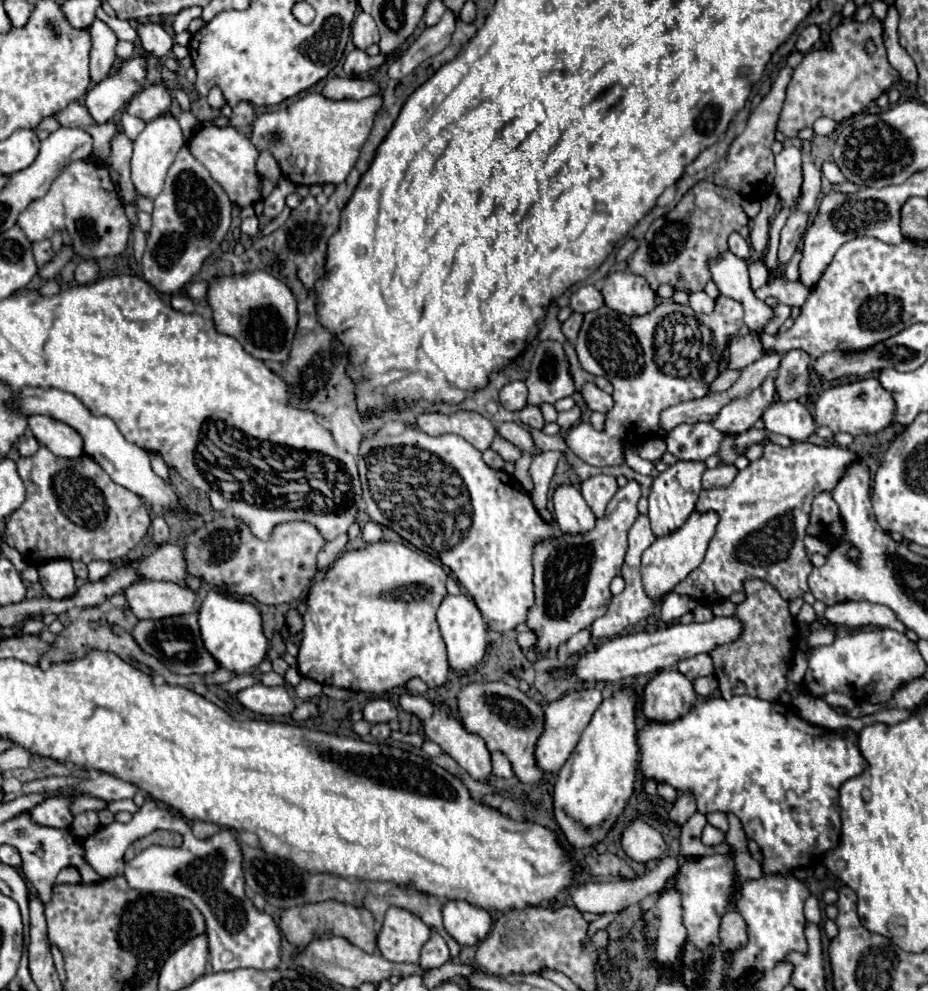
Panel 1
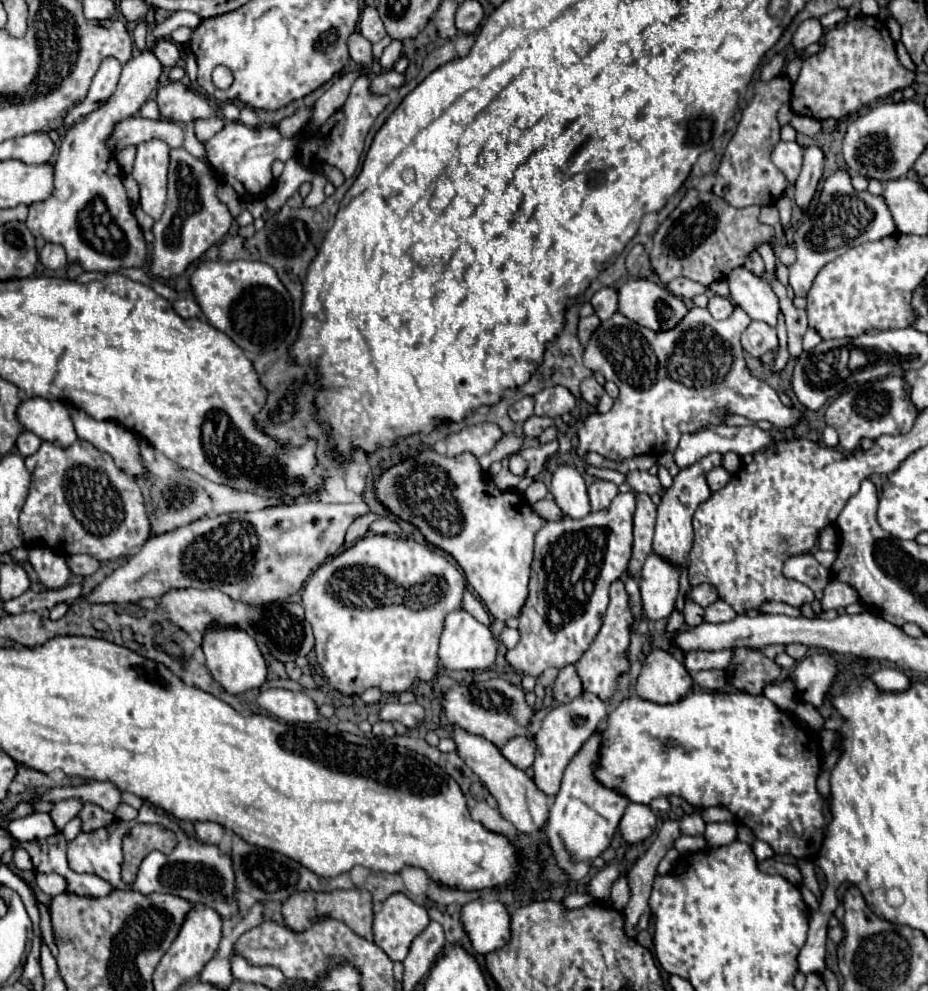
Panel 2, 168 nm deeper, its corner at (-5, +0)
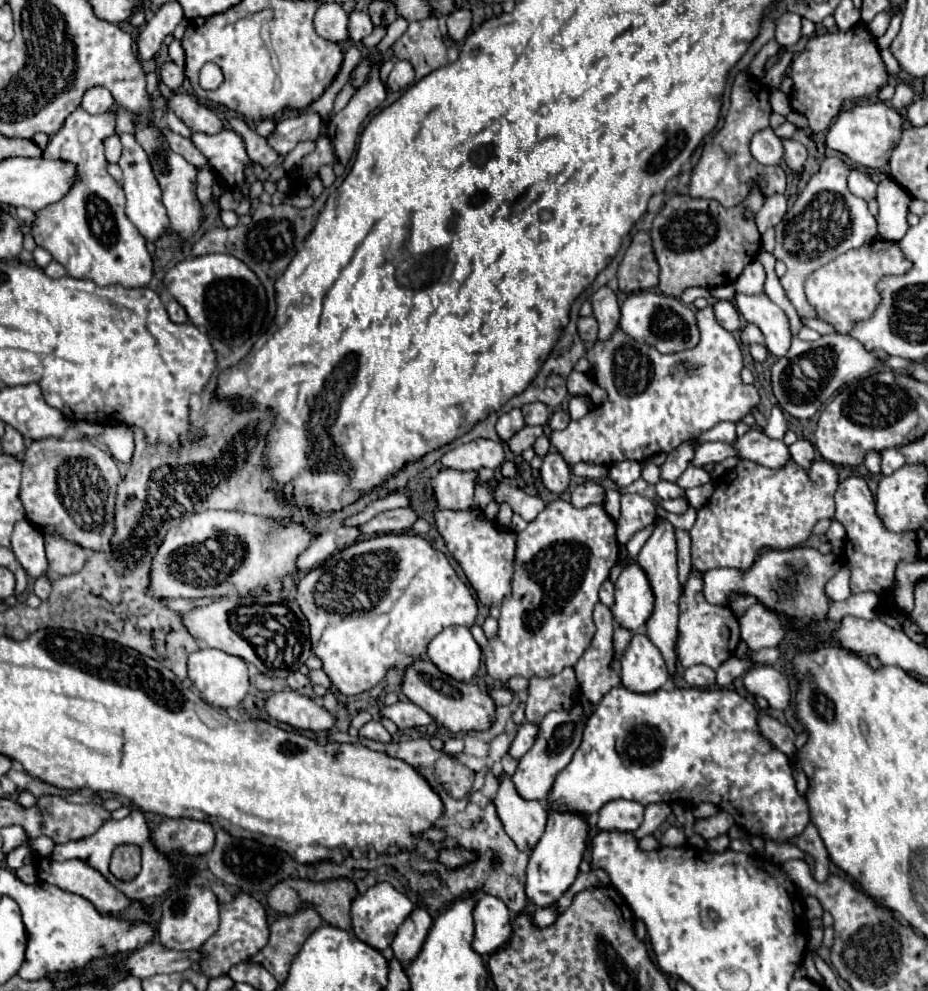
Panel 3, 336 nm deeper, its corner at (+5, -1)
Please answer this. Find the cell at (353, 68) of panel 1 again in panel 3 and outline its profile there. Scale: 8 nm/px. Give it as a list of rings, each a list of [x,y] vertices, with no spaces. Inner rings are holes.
[[[325,2],[315,14],[315,30],[319,36],[343,44],[347,42],[347,14],[339,4]]]

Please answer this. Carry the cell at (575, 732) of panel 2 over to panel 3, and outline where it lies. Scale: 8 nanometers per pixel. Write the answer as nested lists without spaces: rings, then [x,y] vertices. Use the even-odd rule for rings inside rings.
[[[575,704],[569,710],[555,710],[547,714],[539,724],[539,734],[535,738],[533,748],[519,760],[517,772],[511,778],[519,796],[525,800],[539,800],[545,802],[549,798],[551,786],[555,782],[555,776],[571,762],[575,750],[581,744],[585,730],[585,710],[583,704]]]

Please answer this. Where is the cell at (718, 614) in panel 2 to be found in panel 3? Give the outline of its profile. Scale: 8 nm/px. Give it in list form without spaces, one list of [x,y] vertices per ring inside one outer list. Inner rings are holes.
[[[691,572],[681,602],[679,602],[679,642],[677,642],[677,658],[687,666],[705,664],[717,670],[725,660],[729,660],[735,654],[735,648],[739,644],[739,622],[731,608],[727,606],[713,606],[703,598],[701,592],[701,574]],[[733,642],[733,646],[731,646]]]

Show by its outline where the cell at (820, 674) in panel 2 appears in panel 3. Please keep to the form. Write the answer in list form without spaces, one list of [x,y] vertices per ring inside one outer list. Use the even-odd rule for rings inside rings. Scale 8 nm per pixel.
[[[753,666],[745,678],[745,688],[753,696],[763,696],[771,708],[785,710],[791,704],[791,688],[787,676],[773,666]]]

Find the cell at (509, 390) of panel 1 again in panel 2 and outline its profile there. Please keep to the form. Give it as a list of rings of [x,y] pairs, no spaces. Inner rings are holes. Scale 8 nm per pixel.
[[[523,397],[521,401],[517,401],[515,405],[511,405],[509,409],[509,417],[515,423],[523,423],[533,415],[533,397]]]

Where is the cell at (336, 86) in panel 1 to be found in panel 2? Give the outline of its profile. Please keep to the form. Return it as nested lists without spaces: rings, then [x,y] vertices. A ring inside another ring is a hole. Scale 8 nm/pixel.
[[[389,69],[389,71],[373,77],[371,89],[373,89],[373,93],[381,93],[383,95],[383,93],[389,93],[391,89],[395,89],[395,87],[401,87],[403,81],[405,81],[403,73],[397,73],[395,69]]]

